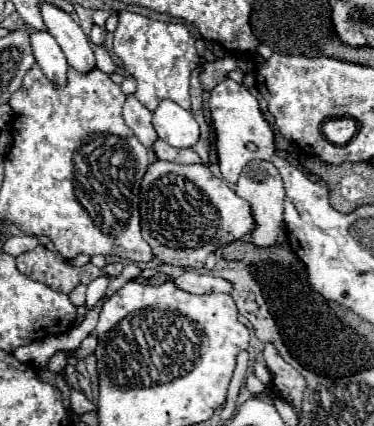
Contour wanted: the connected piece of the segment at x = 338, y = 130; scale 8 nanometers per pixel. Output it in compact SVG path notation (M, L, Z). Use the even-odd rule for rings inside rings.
M349 117L343 119L329 119L323 125L323 133L327 139L351 139L355 135L357 127L355 121Z

